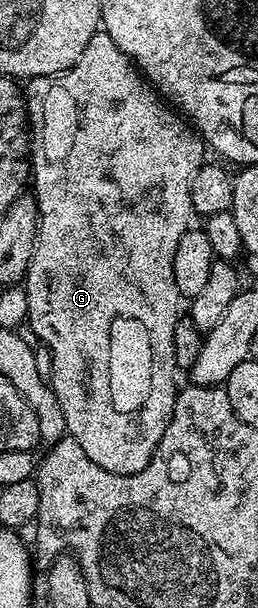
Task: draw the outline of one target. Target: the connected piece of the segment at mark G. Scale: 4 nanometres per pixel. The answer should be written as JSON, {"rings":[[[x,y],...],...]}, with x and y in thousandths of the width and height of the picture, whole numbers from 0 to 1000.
{"rings":[[[399,48],[380,49],[353,67],[337,67],[322,94],[306,94],[306,100],[291,100],[275,113],[233,117],[225,123],[171,123],[109,132],[93,138],[89,155],[105,188],[136,211],[120,222],[120,314],[143,331],[143,395],[89,461],[112,510],[105,528],[147,559],[190,569],[190,584],[205,589],[198,635],[229,660],[229,673],[244,673],[264,720],[306,725],[306,732],[322,732],[322,745],[337,745],[337,752],[353,752],[368,765],[399,765],[399,771],[430,778],[539,778],[539,771],[570,771],[647,706],[686,658],[694,605],[682,600],[671,559],[694,523],[694,487],[678,469],[678,410],[694,405],[694,390],[736,378],[733,360],[752,359],[740,291],[756,291],[779,270],[798,266],[802,237],[612,155],[593,138],[547,122],[531,105],[492,87],[477,87],[477,81],[461,81],[461,74],[446,74],[446,67],[430,67],[430,61]]]}

